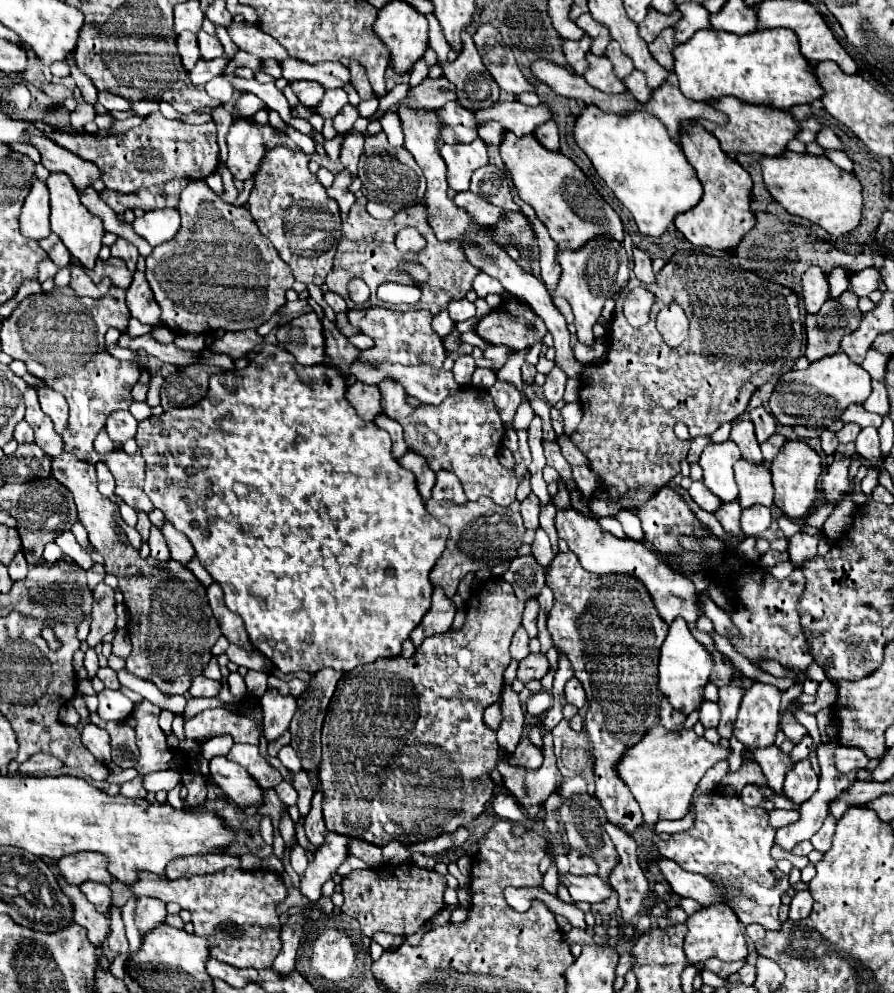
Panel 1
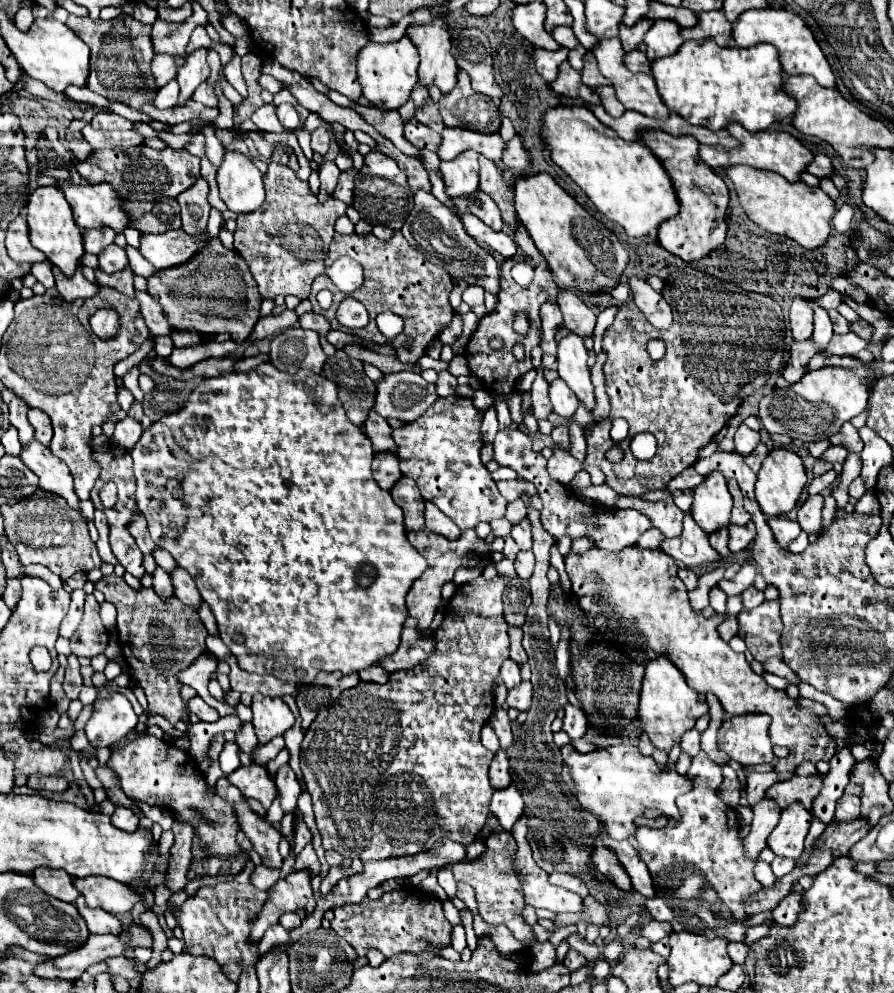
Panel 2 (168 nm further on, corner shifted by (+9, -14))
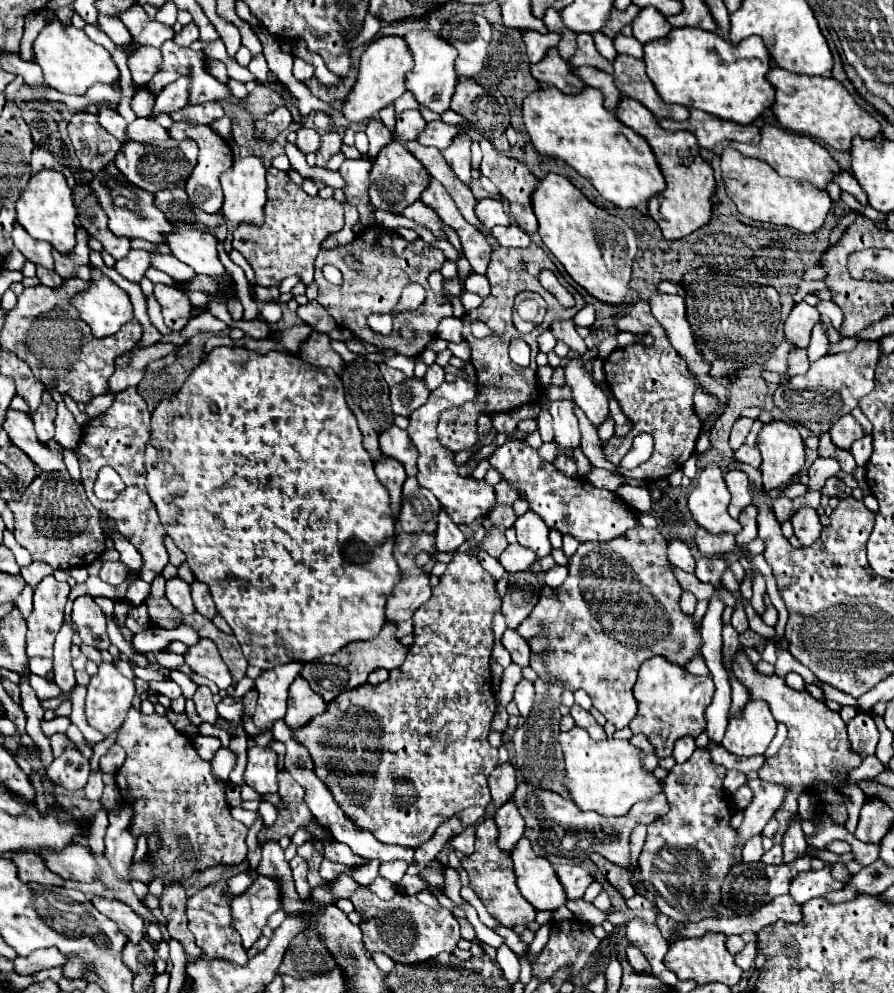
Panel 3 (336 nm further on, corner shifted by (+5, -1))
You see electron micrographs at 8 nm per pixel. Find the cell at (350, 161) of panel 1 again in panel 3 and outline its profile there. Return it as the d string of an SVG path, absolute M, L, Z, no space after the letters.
M360 158L360 160L346 160L340 166L340 176L344 178L346 186L344 186L344 194L346 194L346 202L350 202L352 206L358 208L360 212L360 224L364 228L374 226L374 208L368 200L368 170L370 170L372 162L368 158Z

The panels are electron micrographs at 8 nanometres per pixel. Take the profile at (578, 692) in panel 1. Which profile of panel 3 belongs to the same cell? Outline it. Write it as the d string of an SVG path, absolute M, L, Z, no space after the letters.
M574 704L574 706L570 708L570 714L572 714L576 726L584 728L584 730L594 738L594 740L604 740L604 738L606 738L604 728L602 728L594 718L592 718L592 714L590 714L588 710L584 710L584 708L580 708L578 704Z

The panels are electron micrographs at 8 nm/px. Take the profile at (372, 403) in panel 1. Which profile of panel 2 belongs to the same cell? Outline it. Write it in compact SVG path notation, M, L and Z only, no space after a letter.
M370 411L366 419L366 435L372 441L374 453L394 453L396 455L396 443L392 439L392 429L384 417L376 415L376 411Z

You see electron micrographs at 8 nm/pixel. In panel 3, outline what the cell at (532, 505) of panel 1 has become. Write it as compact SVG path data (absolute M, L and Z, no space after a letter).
M526 512L524 516L520 516L514 522L514 528L516 528L518 542L526 548L532 548L538 558L552 552L552 546L548 540L548 526L544 526L544 522L538 514Z

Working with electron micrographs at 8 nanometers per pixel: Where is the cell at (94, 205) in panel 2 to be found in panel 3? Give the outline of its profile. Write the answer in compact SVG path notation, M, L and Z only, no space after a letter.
M114 166L100 170L90 180L88 186L90 186L92 194L96 194L100 206L104 208L104 212L108 216L108 228L116 236L144 238L152 244L158 244L158 242L162 242L162 234L174 230L172 224L164 218L164 214L160 214L160 210L154 206L152 194L148 194L146 190L140 190L138 186L132 186L130 182L124 182L124 178L120 178L120 172Z

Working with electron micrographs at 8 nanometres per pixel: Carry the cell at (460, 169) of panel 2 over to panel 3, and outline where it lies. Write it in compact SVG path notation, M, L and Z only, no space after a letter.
M458 134L458 136L452 140L452 146L448 146L446 150L442 150L444 160L450 164L450 168L454 170L454 174L456 174L464 184L470 184L470 180L472 180L470 146L472 146L470 136L468 136L468 134Z

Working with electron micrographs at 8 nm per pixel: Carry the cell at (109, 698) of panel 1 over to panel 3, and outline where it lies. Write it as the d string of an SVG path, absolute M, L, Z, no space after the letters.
M100 664L98 674L90 678L86 696L86 720L92 728L100 730L104 736L120 728L126 720L132 698L134 682L124 678L114 664Z

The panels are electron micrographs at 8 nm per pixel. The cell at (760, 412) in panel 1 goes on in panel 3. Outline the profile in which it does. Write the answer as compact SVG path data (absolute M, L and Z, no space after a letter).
M738 418L734 422L732 432L730 432L730 446L732 446L732 450L738 450L744 444L744 440L746 440L750 428L752 428L752 422L754 422L752 418Z

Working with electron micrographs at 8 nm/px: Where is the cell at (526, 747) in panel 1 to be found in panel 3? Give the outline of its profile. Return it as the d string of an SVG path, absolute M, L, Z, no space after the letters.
M514 800L504 802L504 806L500 806L496 810L494 820L500 830L500 838L498 838L500 848L506 852L512 852L512 846L516 844L516 840L520 840L520 836L524 832L524 818L520 816Z

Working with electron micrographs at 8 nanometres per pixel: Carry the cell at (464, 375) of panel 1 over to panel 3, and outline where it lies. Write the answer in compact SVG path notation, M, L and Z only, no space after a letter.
M432 364L432 366L428 368L426 376L424 376L424 382L428 382L428 388L430 388L430 390L436 390L436 388L444 382L444 376L446 376L444 368L442 368L440 364Z

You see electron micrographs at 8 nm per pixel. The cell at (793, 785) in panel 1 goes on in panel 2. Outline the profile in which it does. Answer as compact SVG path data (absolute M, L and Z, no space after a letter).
M800 803L788 805L780 813L780 823L768 837L768 847L778 857L800 859L810 823L812 823L812 815Z

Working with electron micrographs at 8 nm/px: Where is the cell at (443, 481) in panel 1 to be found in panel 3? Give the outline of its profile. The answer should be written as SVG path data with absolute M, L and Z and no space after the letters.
M442 506L440 516L438 516L438 528L436 528L436 544L440 546L440 552L454 552L464 540L466 536L458 528L458 524L452 522L452 518Z

